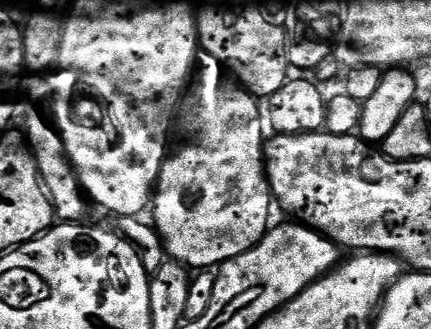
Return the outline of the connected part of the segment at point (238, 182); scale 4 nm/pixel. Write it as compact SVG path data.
M203 53L199 57L197 63L196 81L192 86L192 94L194 90L194 142L190 142L187 146L182 146L178 151L171 153L167 157L166 163L162 166L162 171L158 177L158 185L156 193L152 199L152 211L154 210L154 226L158 229L158 234L162 237L162 242L166 245L166 250L173 261L179 262L181 266L193 268L195 271L202 272L207 268L217 268L223 262L232 260L240 256L244 252L248 252L253 246L265 236L267 230L272 226L270 220L270 206L272 207L272 195L270 193L270 182L266 179L266 155L264 153L264 137L262 138L262 118L264 122L264 114L258 111L259 99L250 91L236 83L229 82L227 67L221 62L217 62L213 55Z

